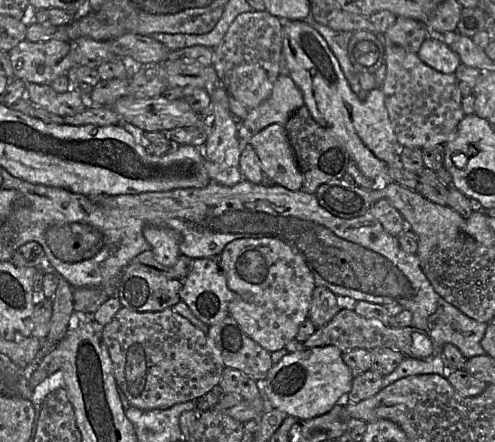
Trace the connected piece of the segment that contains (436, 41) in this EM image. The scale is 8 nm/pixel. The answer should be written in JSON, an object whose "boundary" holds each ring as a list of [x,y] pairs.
{"boundary":[[[438,37],[425,39],[417,56],[429,67],[444,74],[454,73],[461,65],[458,54]]]}

